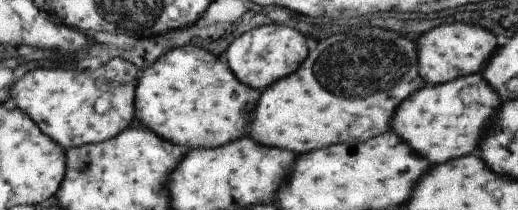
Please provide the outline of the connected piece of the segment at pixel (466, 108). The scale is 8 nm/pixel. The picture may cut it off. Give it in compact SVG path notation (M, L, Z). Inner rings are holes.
M482 74L464 76L438 86L424 86L410 98L402 102L392 120L392 130L412 146L420 156L428 158L432 164L448 162L470 154L478 148L484 138L484 130L490 126L490 118L502 106L500 96L492 86L488 86Z

